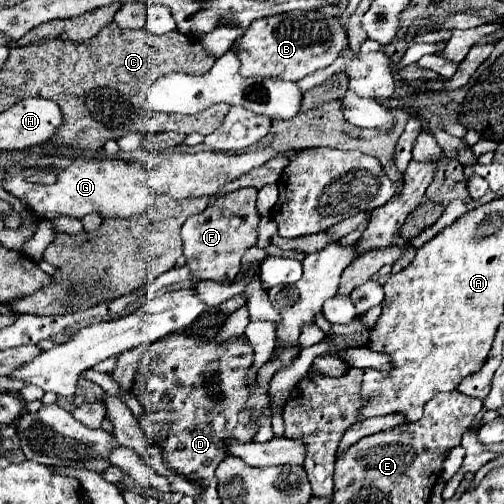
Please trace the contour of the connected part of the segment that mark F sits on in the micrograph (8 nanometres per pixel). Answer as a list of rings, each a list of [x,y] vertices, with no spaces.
[[[245,187],[233,193],[227,193],[217,199],[217,203],[203,213],[185,221],[181,235],[183,235],[183,253],[187,257],[187,265],[191,275],[197,279],[211,279],[211,281],[239,281],[241,273],[241,257],[245,249],[257,243],[257,225],[259,225],[259,211],[255,207],[257,189]]]

